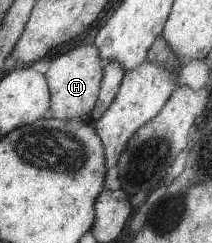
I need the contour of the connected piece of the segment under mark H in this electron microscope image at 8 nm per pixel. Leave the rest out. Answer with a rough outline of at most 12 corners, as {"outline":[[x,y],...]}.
{"outline":[[82,45],[49,63],[50,117],[86,119],[100,100],[104,63]]}

